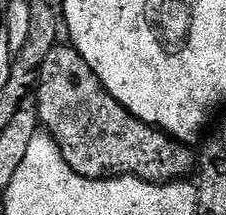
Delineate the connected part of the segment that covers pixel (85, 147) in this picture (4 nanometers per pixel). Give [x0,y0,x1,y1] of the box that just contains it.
[36,46,196,184]

